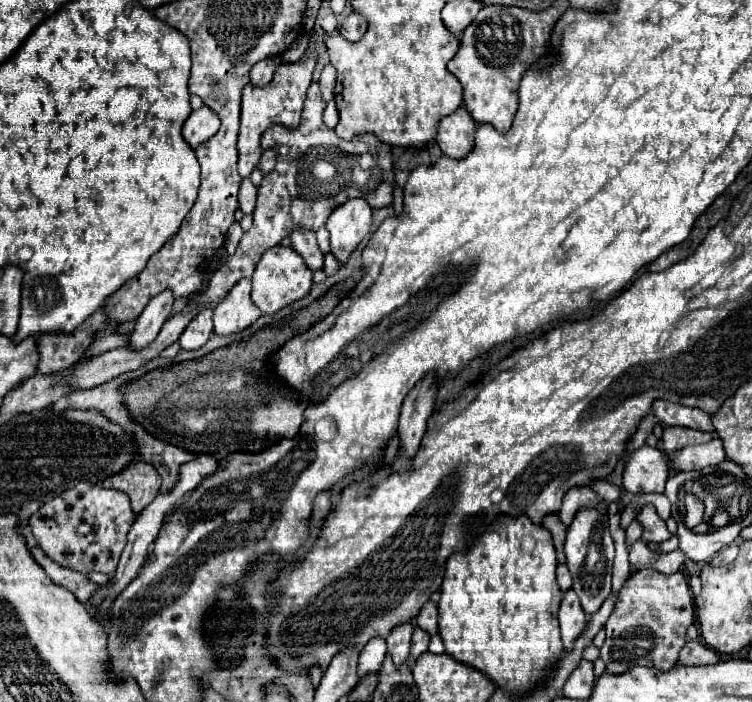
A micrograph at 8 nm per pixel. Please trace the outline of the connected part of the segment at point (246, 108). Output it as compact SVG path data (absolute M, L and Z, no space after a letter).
M305 55L297 63L283 63L277 67L273 81L267 87L253 87L247 85L243 89L243 99L241 99L241 129L239 129L239 139L237 139L237 151L239 151L239 161L237 169L241 177L249 177L253 167L259 163L259 155L263 153L261 149L261 133L265 133L272 125L283 123L285 127L297 127L299 117L303 111L303 101L307 87L311 83L311 75L315 69L317 57L315 55Z

